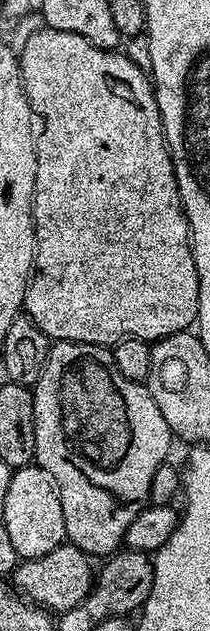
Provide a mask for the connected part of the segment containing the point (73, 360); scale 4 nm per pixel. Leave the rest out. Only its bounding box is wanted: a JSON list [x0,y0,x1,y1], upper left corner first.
[32,340,172,557]

